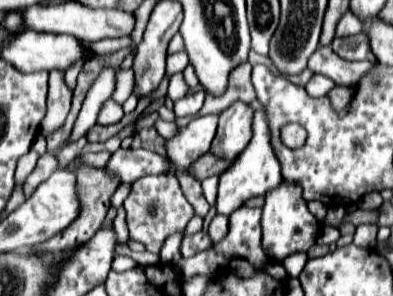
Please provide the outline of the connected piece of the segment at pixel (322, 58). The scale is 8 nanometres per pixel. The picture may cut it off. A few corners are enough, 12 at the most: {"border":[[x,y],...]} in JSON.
{"border":[[331,46],[317,48],[309,70],[339,86],[359,84],[375,62],[341,60]]}

